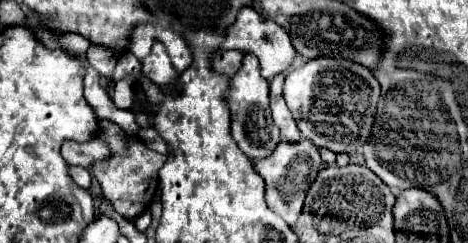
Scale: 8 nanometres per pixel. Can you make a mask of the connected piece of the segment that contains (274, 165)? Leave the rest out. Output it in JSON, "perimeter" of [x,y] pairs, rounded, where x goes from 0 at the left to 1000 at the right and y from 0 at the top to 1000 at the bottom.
{"perimeter":[[[656,572],[643,580],[643,588],[596,580],[583,638],[571,638],[566,654],[541,663],[545,704],[566,745],[566,827],[571,827],[575,860],[588,868],[596,893],[605,893],[618,934],[626,934],[635,918],[643,860],[647,860],[652,794],[656,794],[660,761],[673,745],[686,679],[690,671],[686,671],[686,646],[682,646],[682,613],[669,588],[660,588]]]}

